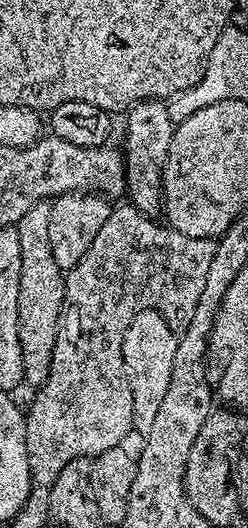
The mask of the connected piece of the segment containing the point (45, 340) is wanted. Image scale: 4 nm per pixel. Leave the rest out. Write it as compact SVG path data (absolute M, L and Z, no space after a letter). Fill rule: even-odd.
M44 199L41 203L33 203L29 211L19 220L17 239L21 242L21 283L19 284L19 338L21 339L21 359L23 360L23 379L31 387L38 387L45 383L49 369L53 363L53 343L57 343L57 327L59 316L63 310L63 296L65 295L64 270L53 259L53 247L49 247L49 211L51 201Z

